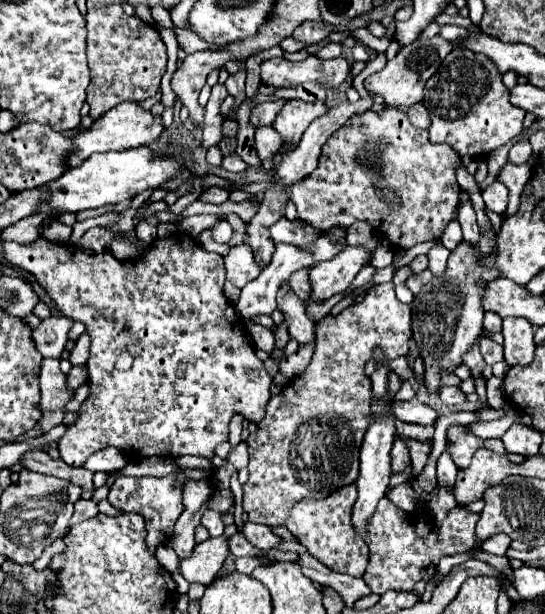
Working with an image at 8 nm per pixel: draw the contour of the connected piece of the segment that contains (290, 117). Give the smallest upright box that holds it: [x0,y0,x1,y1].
[274,99,328,153]

